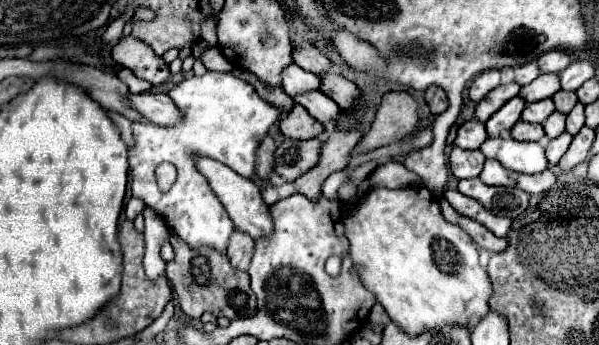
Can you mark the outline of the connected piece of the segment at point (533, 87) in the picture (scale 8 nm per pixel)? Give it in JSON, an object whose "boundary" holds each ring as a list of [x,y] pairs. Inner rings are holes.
{"boundary":[[[539,74],[531,84],[523,86],[519,92],[519,98],[523,98],[527,104],[551,98],[555,92],[559,92],[559,76],[557,74]]]}

